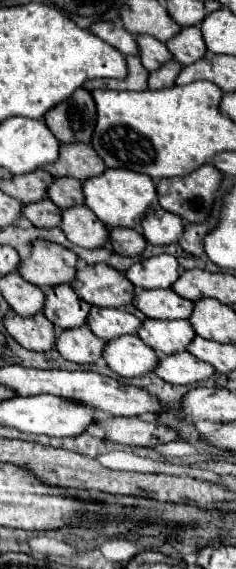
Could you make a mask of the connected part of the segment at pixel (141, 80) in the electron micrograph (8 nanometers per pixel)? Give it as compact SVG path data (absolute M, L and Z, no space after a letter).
M127 56L129 64L129 74L125 80L93 80L85 82L85 90L97 90L97 88L109 88L109 90L133 90L133 92L143 92L147 90L147 78L149 72L141 64L139 56Z

